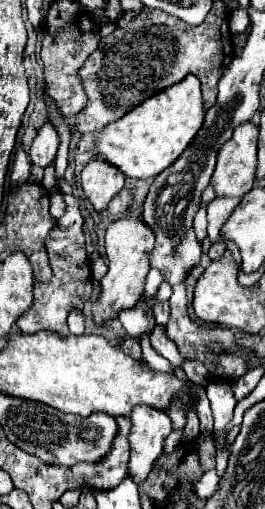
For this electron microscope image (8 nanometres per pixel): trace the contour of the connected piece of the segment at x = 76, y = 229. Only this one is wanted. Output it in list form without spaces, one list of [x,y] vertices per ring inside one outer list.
[[[63,195],[63,197],[67,203],[67,211],[61,219],[57,219],[59,229],[55,229],[47,241],[53,277],[47,283],[39,283],[39,281],[35,283],[35,291],[33,291],[35,303],[29,311],[25,311],[17,319],[21,333],[37,333],[41,329],[47,329],[47,331],[57,331],[61,337],[67,337],[69,335],[69,329],[67,329],[69,311],[75,307],[81,309],[85,305],[85,301],[91,297],[93,281],[91,281],[91,267],[87,261],[87,253],[85,253],[83,217],[79,211],[79,201],[73,195]]]

